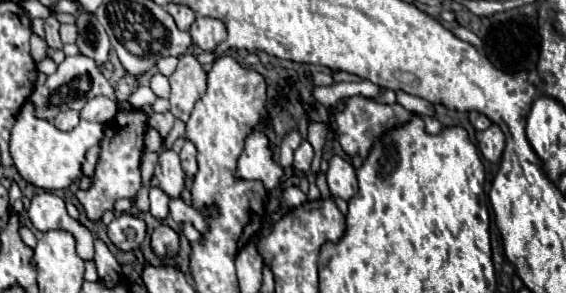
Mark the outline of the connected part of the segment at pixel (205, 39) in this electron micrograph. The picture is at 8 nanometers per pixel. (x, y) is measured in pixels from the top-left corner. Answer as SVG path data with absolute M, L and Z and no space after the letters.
M196 16L188 32L192 42L202 50L214 50L226 38L226 26L220 20L208 16Z

